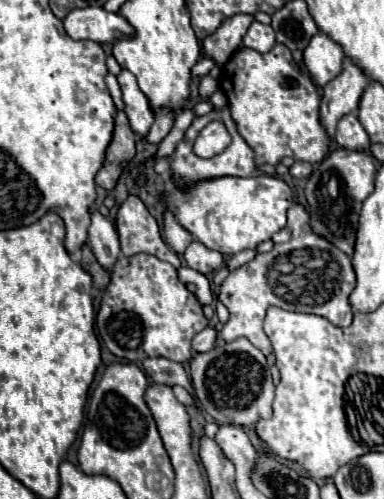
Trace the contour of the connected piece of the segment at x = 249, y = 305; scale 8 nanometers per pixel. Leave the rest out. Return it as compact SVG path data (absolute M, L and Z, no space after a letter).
M298 203L288 209L288 227L292 229L292 239L288 243L274 245L272 251L256 255L250 263L232 271L222 283L218 299L230 311L230 319L220 333L226 343L246 337L264 355L270 355L272 343L262 329L270 305L278 305L286 311L314 313L330 319L338 327L348 327L352 323L354 311L350 293L356 285L356 275L350 257L330 241L324 241L324 237L312 233L308 211Z

